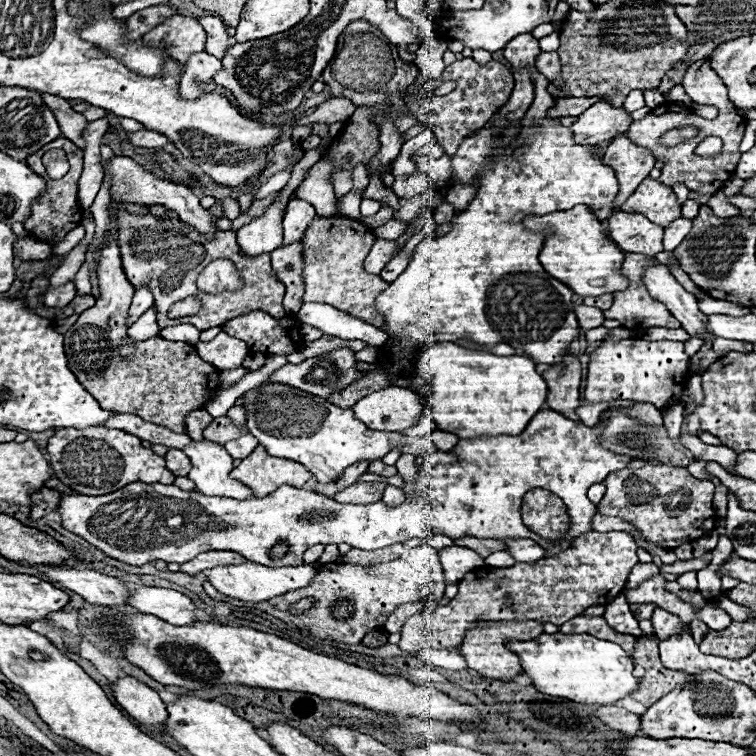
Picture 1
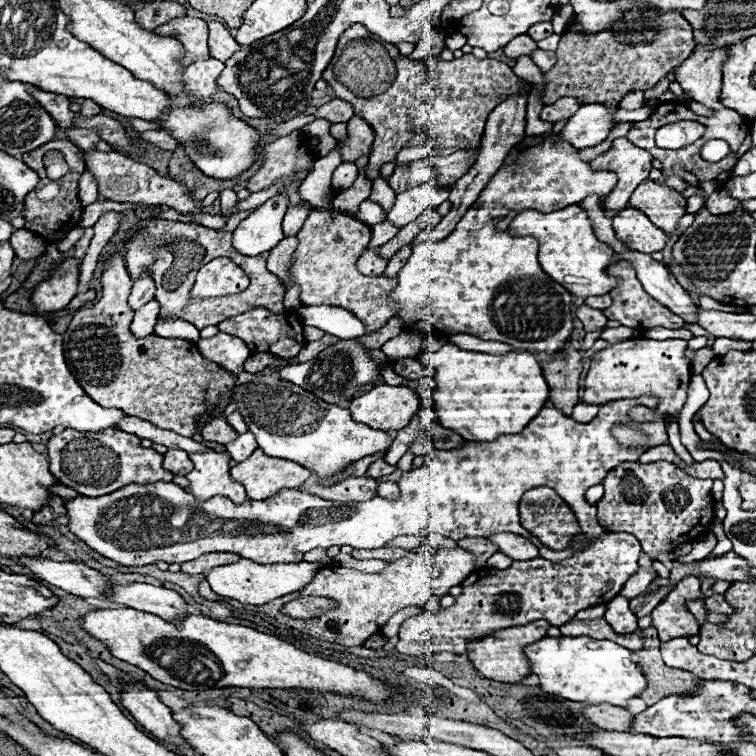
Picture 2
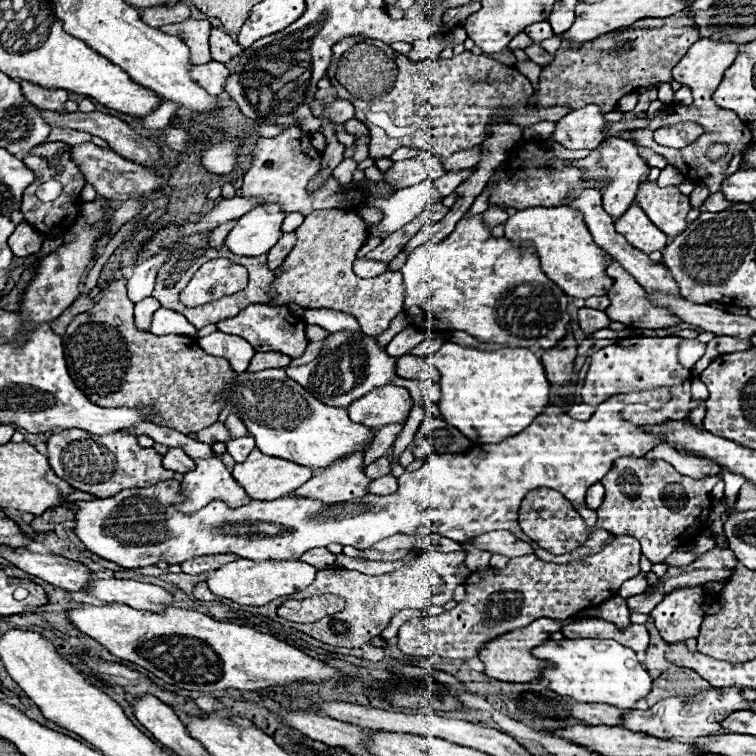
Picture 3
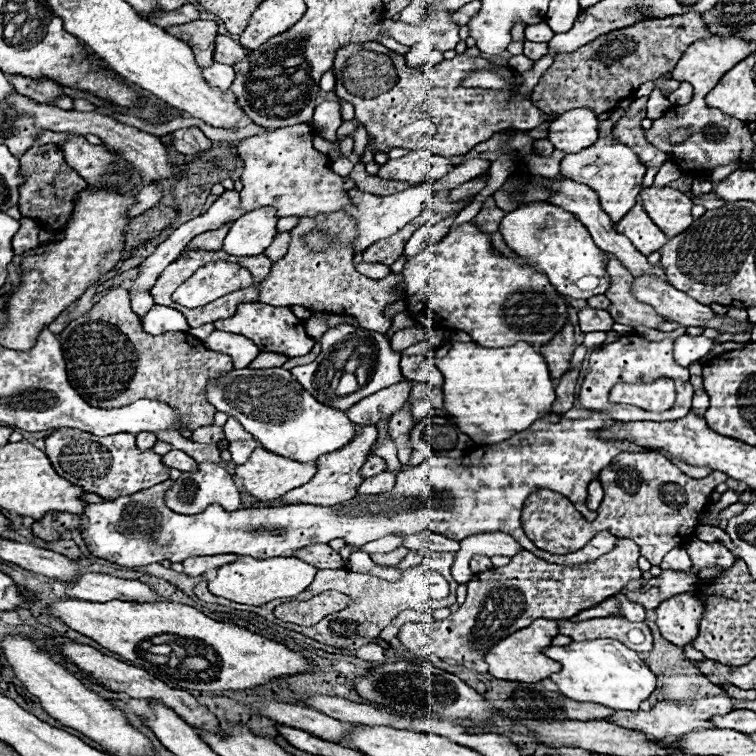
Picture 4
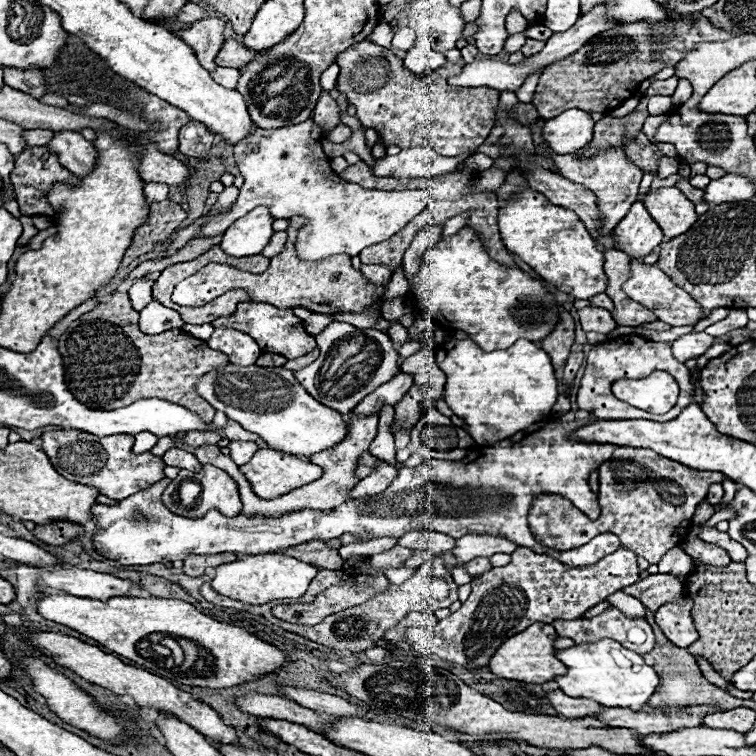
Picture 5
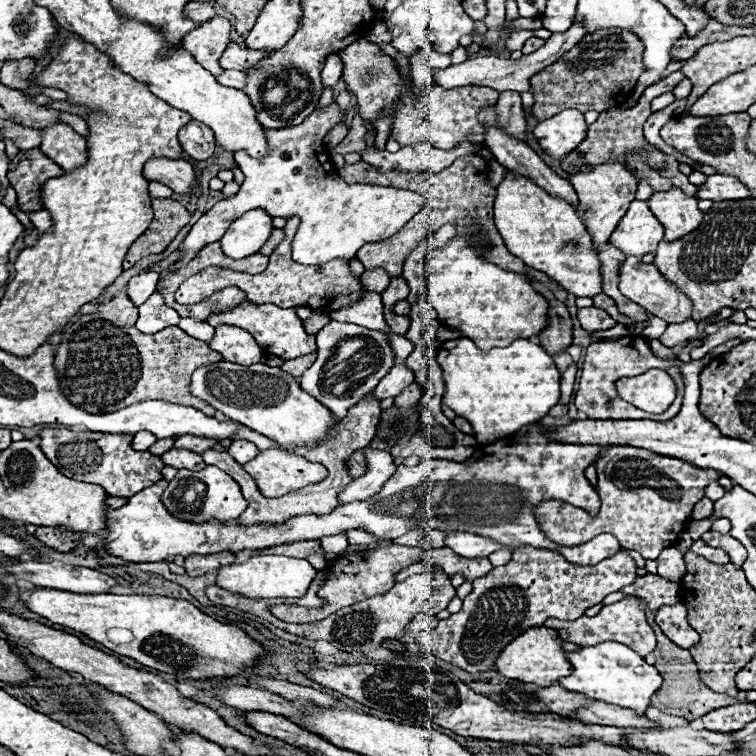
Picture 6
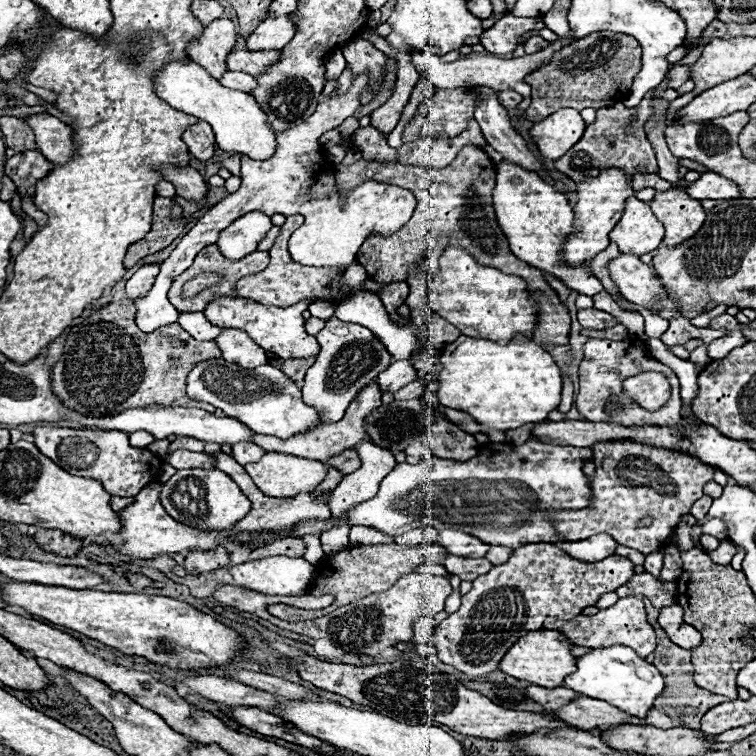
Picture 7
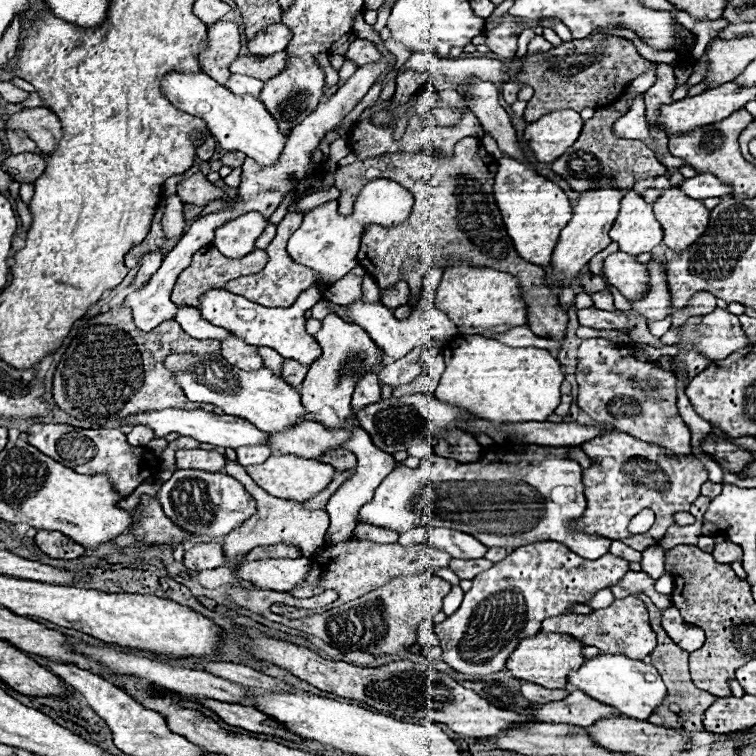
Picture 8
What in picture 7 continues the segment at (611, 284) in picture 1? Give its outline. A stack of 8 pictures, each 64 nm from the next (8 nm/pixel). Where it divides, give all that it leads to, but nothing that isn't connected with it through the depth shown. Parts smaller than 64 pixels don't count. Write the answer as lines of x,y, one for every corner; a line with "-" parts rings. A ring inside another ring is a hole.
498,164
496,188
494,188
494,212
496,220
508,238
514,256
526,264
540,268
565,282
570,290
584,296
594,296
602,292
600,280
590,272
590,260
579,265
568,265
562,260
562,240
574,232
574,212
562,192
556,192
542,178
534,176
516,164

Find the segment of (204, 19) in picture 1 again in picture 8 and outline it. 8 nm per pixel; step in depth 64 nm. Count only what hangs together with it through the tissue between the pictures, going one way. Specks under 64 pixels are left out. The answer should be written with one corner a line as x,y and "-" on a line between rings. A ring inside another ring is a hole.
276,52
274,56
254,56
254,54
240,54
230,64
230,70
236,74
254,76
258,80
268,80
280,74
286,68
286,52

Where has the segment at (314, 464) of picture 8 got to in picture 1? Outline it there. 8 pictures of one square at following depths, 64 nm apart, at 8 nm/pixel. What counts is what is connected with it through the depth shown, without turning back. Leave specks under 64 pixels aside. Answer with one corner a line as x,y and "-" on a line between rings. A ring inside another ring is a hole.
258,446
248,458
232,470
232,476
254,490
256,498
274,492
280,486
302,488
312,474
298,462
286,458
274,458
264,446

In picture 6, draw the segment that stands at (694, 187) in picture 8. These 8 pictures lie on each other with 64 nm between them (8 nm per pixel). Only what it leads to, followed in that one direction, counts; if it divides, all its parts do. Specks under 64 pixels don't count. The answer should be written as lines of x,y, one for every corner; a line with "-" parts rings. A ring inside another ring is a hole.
708,176
708,180
698,188
700,200
712,202
726,202
726,200
744,200
750,198
750,190
734,176

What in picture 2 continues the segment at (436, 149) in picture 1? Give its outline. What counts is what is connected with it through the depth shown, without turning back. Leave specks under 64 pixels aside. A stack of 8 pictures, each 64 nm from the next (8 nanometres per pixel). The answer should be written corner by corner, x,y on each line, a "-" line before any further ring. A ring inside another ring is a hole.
416,146
416,148
408,148
408,150
402,148
400,154
396,156
396,162
414,162
422,156
434,156
434,154
436,154
436,150
430,146

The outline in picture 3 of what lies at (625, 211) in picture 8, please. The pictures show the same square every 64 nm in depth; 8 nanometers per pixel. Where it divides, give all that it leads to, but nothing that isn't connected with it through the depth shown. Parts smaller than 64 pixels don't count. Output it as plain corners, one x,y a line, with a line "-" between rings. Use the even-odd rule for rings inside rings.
630,206
616,222
616,232
620,232
634,248
650,254
654,250
662,250
668,244
668,236
658,230
654,224
650,224
648,216
636,208

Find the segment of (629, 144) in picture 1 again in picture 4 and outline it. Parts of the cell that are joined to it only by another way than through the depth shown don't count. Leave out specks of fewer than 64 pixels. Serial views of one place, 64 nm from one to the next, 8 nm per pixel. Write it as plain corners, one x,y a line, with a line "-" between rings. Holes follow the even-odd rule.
617,107
616,110
611,112
609,120
600,122
600,128
598,128
600,130
600,140
594,146
586,148
578,154
568,154
560,162
562,176
578,180
582,184
588,184
590,188
594,188
598,192
602,210
614,222
618,222
636,204
636,198
642,190
642,178
646,174
646,166
638,160
636,152
632,148
628,148
626,144
614,140
612,134
610,134
612,126
623,116
625,111
623,108

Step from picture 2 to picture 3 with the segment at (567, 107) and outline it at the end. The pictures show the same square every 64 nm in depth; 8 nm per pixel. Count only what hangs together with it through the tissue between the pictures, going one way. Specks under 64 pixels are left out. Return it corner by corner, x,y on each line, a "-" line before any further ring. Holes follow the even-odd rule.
348,36
346,40
340,40
334,46
334,58
332,66
326,70
328,80
338,92
338,98
348,100
356,108
356,118
362,120
370,128
370,158
376,162
380,158
390,158
394,150
408,146
408,148
422,148
430,150
436,156
452,156
458,150
470,150
474,146
480,146
486,138
486,124
494,116
498,108
512,110
508,120
514,120
514,124
522,124
522,128
532,126
540,120
552,120
558,122
566,112
572,112
572,108
566,106
554,106
544,108
538,112
528,110
528,96
530,96
530,82
526,76
522,76
516,68
504,66
502,62
496,62
486,56
474,56
472,52
462,52
460,56
454,56
450,60
424,60
424,62
412,62
408,56
392,50
386,42
366,38
366,36

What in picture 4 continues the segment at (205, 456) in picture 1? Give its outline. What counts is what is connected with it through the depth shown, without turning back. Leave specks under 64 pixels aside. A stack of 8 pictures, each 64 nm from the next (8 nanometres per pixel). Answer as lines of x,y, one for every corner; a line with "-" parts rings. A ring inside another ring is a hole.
200,462
198,472
182,472
182,476
166,494
166,506
178,514
198,514
210,504
220,504
228,512
242,508
240,490
236,488
234,478
220,464
214,462

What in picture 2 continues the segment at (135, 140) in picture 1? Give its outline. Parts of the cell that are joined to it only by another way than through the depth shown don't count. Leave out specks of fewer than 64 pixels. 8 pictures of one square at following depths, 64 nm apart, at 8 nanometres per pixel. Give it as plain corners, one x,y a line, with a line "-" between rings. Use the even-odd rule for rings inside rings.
146,130
146,132
140,132
138,140
148,142
152,146
158,146
162,150
176,150
178,148
178,140
172,138
166,130

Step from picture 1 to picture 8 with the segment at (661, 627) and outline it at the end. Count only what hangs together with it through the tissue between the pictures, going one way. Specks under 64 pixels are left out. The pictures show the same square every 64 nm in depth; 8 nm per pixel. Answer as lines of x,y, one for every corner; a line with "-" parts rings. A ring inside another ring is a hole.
674,606
662,612
662,628
686,652
694,652
704,644
704,632
698,626
684,622

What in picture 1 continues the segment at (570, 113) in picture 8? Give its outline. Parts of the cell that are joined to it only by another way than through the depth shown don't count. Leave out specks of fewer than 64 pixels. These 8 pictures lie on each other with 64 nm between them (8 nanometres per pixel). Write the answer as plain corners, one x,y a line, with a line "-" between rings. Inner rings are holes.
602,100
602,102
598,102
598,104
590,106
588,110
584,110
584,112
578,116
578,122
572,126
572,132
574,132
574,140
576,140
578,144
592,144
592,146
594,146
594,144
598,144
598,142
612,140
612,138
616,138
616,136
628,132
628,128
630,128
632,122
634,122
634,120
630,118
630,112
628,112
626,108
616,108
616,106
612,106
610,102

